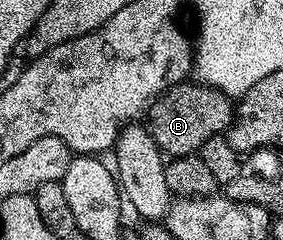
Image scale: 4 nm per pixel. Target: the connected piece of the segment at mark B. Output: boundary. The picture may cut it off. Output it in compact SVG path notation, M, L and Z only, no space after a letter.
M183 83L181 85L173 85L168 92L163 93L148 110L148 128L150 134L153 135L158 148L162 150L167 158L189 157L197 154L202 145L213 137L220 137L225 134L226 130L234 123L236 116L236 105L231 98L219 89L211 89L209 85L201 83Z

